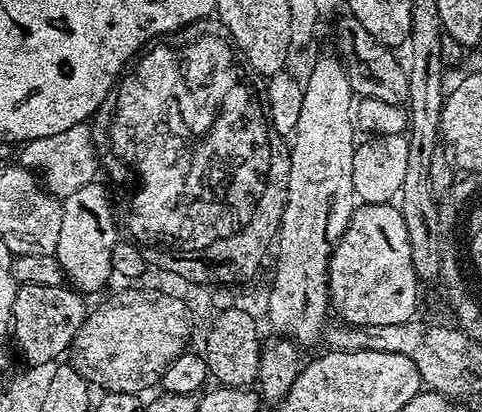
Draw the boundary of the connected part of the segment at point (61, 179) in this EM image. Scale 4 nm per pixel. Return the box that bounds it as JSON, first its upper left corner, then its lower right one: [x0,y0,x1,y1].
[18,122,98,200]

